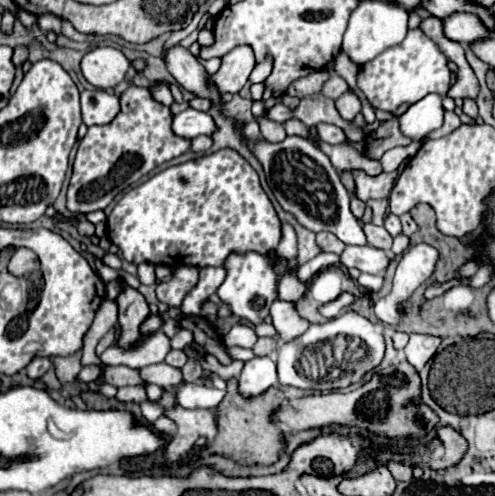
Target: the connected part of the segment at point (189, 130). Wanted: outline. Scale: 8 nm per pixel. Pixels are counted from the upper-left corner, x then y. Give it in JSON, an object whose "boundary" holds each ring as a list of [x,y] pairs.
{"boundary":[[[186,108],[178,116],[174,116],[174,122],[172,122],[172,132],[182,138],[196,138],[200,134],[210,136],[214,130],[216,130],[214,120],[206,112],[200,112],[194,108]]]}

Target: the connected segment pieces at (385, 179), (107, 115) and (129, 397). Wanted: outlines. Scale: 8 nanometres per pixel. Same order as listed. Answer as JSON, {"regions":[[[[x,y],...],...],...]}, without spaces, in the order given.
{"regions":[[[[356,170],[352,174],[356,178],[356,196],[364,202],[370,200],[370,198],[388,198],[394,184],[396,184],[396,178],[398,178],[396,172],[392,172],[392,174],[382,172],[376,178],[366,176],[362,170]]],[[[84,90],[80,94],[82,120],[86,126],[110,124],[120,112],[120,100],[106,90]]],[[[126,386],[126,388],[118,388],[116,398],[118,398],[120,402],[136,402],[136,404],[148,400],[146,390],[144,390],[142,386]]]]}

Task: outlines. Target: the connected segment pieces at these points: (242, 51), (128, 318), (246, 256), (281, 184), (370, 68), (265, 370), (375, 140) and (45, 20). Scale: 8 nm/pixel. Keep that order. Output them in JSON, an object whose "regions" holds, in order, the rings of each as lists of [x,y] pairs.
{"regions":[[[[248,44],[236,46],[222,58],[222,66],[212,76],[212,82],[218,86],[220,92],[238,94],[248,84],[254,66],[256,66],[254,50]]],[[[120,282],[120,294],[116,298],[116,304],[118,304],[118,310],[120,310],[120,320],[118,322],[120,322],[120,328],[122,328],[122,336],[120,336],[118,344],[128,348],[136,340],[140,340],[138,326],[150,314],[148,302],[138,290],[130,288],[126,282]]],[[[232,252],[224,260],[224,270],[226,278],[216,290],[220,300],[230,308],[230,312],[240,318],[248,320],[254,326],[264,322],[264,318],[270,312],[272,302],[278,298],[278,274],[276,274],[276,264],[278,258],[274,254],[258,254],[258,252]]],[[[256,120],[240,124],[238,130],[246,140],[250,152],[262,164],[268,186],[286,212],[294,214],[298,222],[312,232],[328,230],[336,234],[344,244],[366,244],[362,224],[350,210],[350,192],[342,184],[336,168],[330,164],[330,158],[320,148],[316,148],[310,140],[302,136],[286,136],[282,142],[276,144],[268,142],[262,138]]],[[[410,30],[402,44],[398,44],[396,48],[388,48],[384,54],[360,66],[358,72],[358,88],[364,92],[370,104],[392,114],[400,104],[414,104],[428,94],[446,96],[450,82],[452,74],[448,70],[448,58],[438,48],[438,44],[422,30]]],[[[256,356],[244,364],[238,380],[238,390],[242,396],[256,396],[274,386],[278,380],[276,364],[268,356]]],[[[392,118],[388,122],[382,122],[374,132],[370,132],[364,144],[366,144],[366,156],[372,160],[380,160],[384,152],[396,146],[408,146],[412,144],[412,140],[402,134],[398,120]]],[[[44,14],[44,16],[38,18],[38,26],[40,26],[40,30],[44,34],[50,32],[50,30],[54,30],[56,34],[60,34],[60,24],[62,24],[62,18],[58,18],[54,14]]]]}

